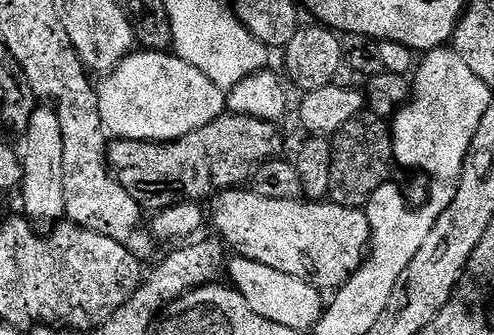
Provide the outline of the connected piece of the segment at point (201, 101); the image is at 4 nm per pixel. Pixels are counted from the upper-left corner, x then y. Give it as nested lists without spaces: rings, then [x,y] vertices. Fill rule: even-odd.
[[[133,51],[113,72],[107,73],[101,80],[104,81],[96,88],[100,117],[105,129],[113,137],[122,140],[155,140],[157,142],[177,140],[186,134],[202,130],[202,126],[214,122],[214,118],[225,115],[226,112],[225,93],[214,82],[210,82],[210,78],[206,78],[202,70],[194,70],[190,62],[167,51]]]

